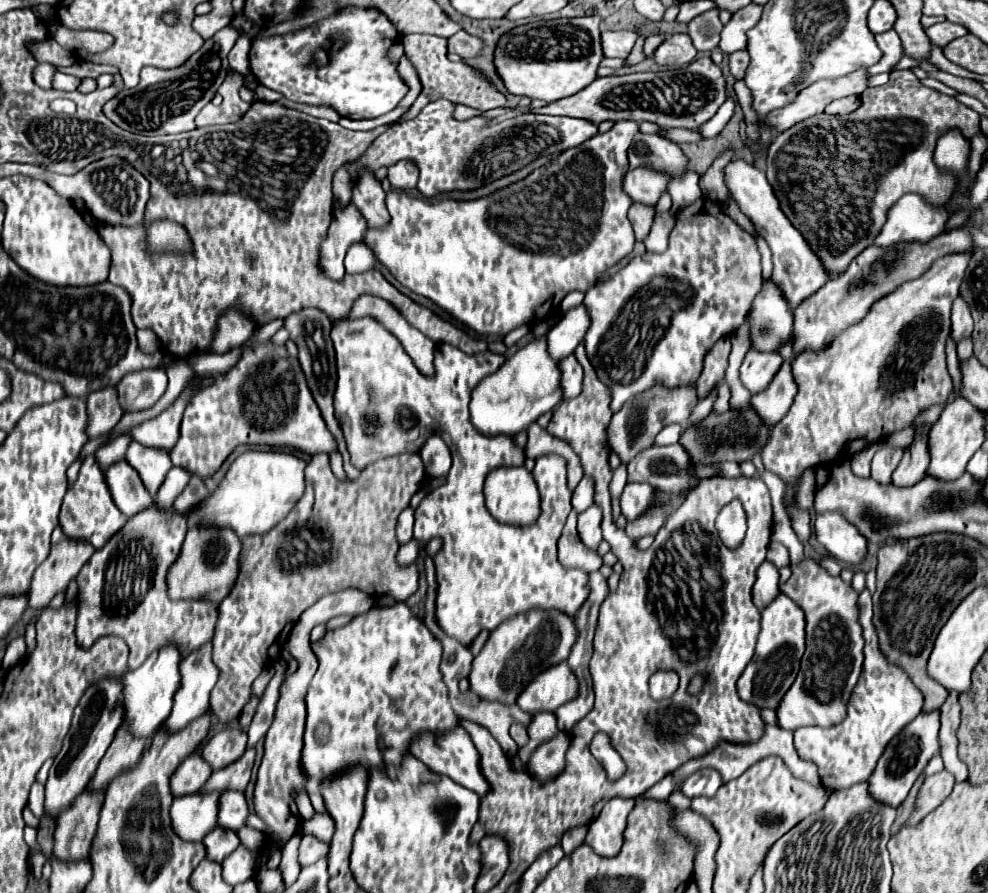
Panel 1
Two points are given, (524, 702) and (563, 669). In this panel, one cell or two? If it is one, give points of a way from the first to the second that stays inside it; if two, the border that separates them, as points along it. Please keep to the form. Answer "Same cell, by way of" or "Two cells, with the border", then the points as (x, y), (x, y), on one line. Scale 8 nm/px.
Same cell, by way of (529, 693)

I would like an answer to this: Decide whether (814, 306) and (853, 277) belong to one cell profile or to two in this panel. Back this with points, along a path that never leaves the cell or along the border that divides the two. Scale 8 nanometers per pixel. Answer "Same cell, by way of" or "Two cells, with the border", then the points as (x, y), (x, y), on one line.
Same cell, by way of (831, 287)

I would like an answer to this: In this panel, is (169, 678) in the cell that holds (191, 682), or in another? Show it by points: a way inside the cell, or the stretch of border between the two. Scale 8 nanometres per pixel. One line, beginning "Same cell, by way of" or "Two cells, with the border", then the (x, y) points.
Two cells, with the border (162, 726), (166, 718), (171, 714), (173, 708), (172, 701), (181, 686), (179, 667), (183, 659)

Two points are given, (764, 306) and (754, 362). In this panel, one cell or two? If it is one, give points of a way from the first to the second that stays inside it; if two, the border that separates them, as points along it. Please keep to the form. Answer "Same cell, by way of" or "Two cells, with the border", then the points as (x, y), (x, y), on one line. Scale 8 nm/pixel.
Two cells, with the border (751, 347), (757, 348), (761, 351), (779, 350), (780, 354), (782, 355), (783, 361)

